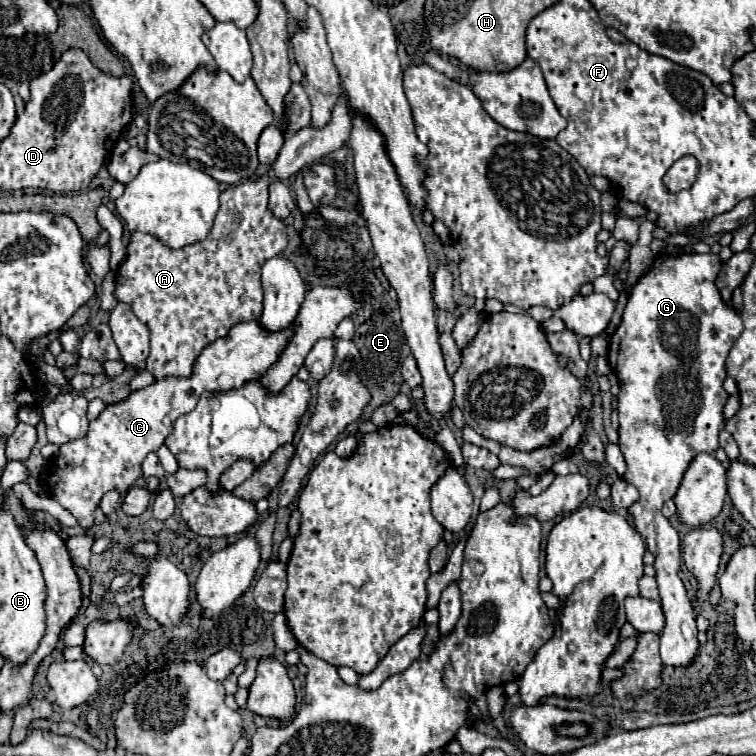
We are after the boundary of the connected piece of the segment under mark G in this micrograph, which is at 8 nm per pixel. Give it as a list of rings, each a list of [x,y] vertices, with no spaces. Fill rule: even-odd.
[[[662,254],[654,260],[652,268],[636,282],[636,286],[630,290],[628,304],[622,314],[620,326],[610,336],[608,346],[608,362],[614,370],[614,374],[620,380],[620,396],[618,396],[618,418],[620,418],[620,450],[626,458],[628,470],[624,474],[624,480],[634,484],[640,492],[640,500],[634,502],[628,512],[636,526],[636,530],[642,534],[646,548],[654,554],[654,570],[656,570],[656,582],[660,590],[660,604],[664,610],[666,626],[660,634],[660,656],[666,666],[688,666],[692,664],[696,652],[698,652],[698,640],[696,640],[696,618],[694,618],[694,604],[684,588],[684,582],[680,580],[680,536],[664,518],[662,506],[666,500],[670,500],[694,460],[694,456],[702,450],[708,450],[710,454],[718,448],[718,434],[726,426],[724,418],[724,404],[728,400],[728,392],[722,388],[726,380],[726,358],[738,336],[742,334],[744,326],[742,320],[738,320],[738,314],[734,314],[722,300],[716,278],[722,268],[722,260],[718,254],[680,254],[680,256],[668,256]],[[666,376],[666,412],[662,404],[662,386],[660,380]]]

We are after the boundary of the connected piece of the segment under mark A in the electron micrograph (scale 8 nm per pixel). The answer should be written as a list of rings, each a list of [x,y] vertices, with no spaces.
[[[340,100],[332,108],[330,124],[322,128],[306,126],[300,128],[292,138],[288,138],[278,152],[278,158],[270,166],[268,174],[256,180],[248,180],[236,186],[228,186],[220,194],[220,210],[214,218],[214,224],[208,232],[206,240],[200,240],[198,244],[188,244],[186,248],[166,248],[162,240],[156,236],[144,234],[144,232],[132,232],[126,260],[120,264],[116,272],[116,300],[126,302],[132,306],[134,314],[140,322],[144,322],[150,328],[150,356],[146,360],[146,370],[154,374],[156,380],[166,376],[190,376],[194,360],[202,352],[202,348],[210,342],[214,342],[220,336],[226,336],[232,326],[240,322],[258,320],[262,314],[262,286],[260,286],[260,268],[266,260],[278,256],[286,248],[286,226],[282,220],[274,218],[268,210],[268,186],[276,180],[288,180],[292,174],[302,170],[308,162],[316,162],[330,152],[344,146],[344,142],[350,136],[350,114],[348,104]]]

